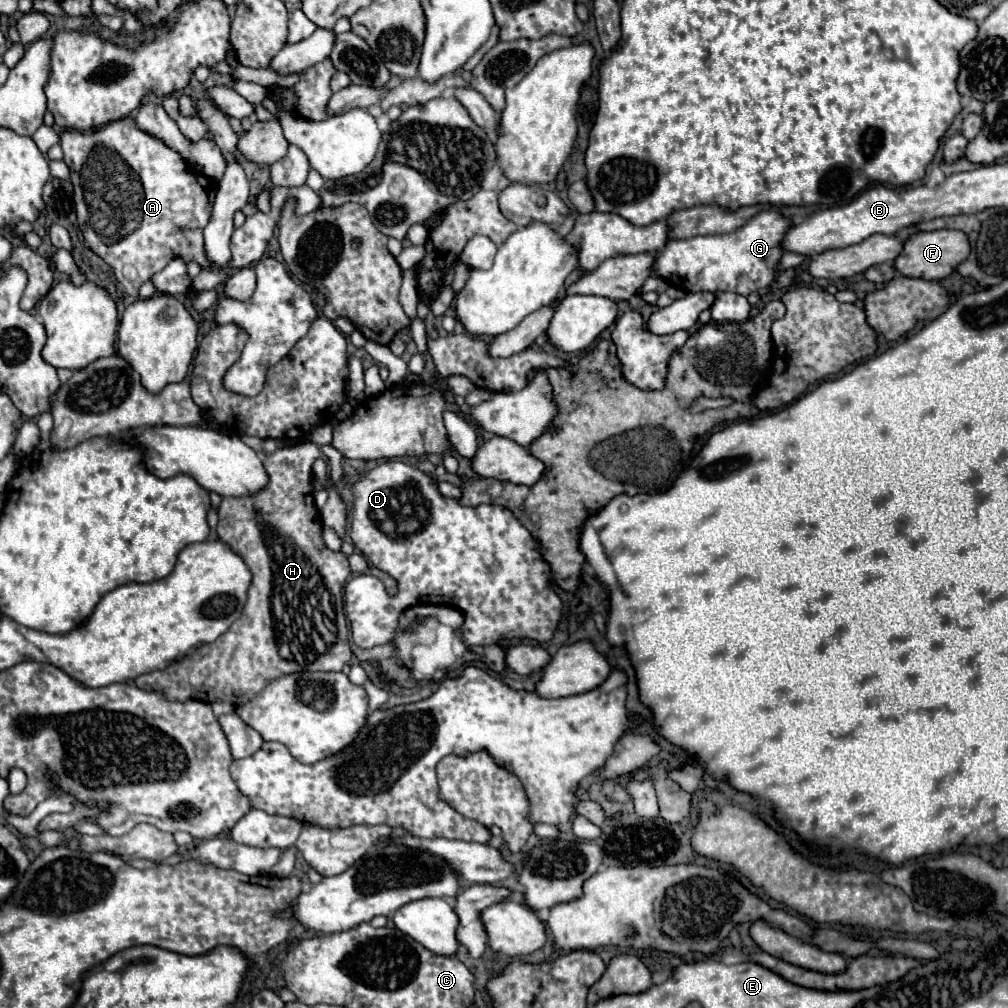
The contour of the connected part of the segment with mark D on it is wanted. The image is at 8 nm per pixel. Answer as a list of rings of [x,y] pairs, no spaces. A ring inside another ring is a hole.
[[[388,460],[354,484],[350,538],[376,568],[398,582],[398,594],[390,598],[394,606],[392,620],[416,604],[452,606],[468,616],[468,626],[460,628],[466,644],[498,644],[502,638],[546,642],[556,630],[562,602],[550,588],[550,568],[542,560],[532,534],[504,506],[462,506],[454,498],[442,496],[436,482],[424,472],[404,462]],[[404,538],[422,538],[424,544],[404,544]]]

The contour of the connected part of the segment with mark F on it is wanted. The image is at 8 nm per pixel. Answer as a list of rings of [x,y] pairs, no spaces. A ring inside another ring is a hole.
[[[936,230],[936,232],[916,232],[906,238],[900,256],[894,260],[894,268],[908,278],[922,280],[942,280],[952,274],[952,270],[966,260],[970,254],[970,244],[964,232],[960,230]]]

